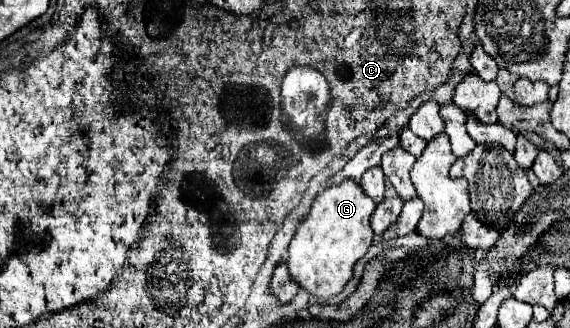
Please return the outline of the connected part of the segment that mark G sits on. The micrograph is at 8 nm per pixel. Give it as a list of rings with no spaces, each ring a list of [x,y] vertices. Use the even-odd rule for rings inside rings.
[[[348,178],[340,184],[328,186],[324,192],[316,194],[308,214],[300,220],[296,234],[288,250],[288,268],[292,278],[298,280],[314,296],[326,300],[338,294],[344,284],[352,278],[352,268],[360,260],[374,240],[370,228],[370,216],[376,202],[364,194],[360,182]]]

